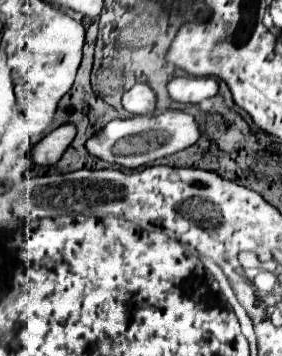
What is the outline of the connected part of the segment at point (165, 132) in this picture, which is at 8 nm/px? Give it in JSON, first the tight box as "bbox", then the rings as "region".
{"bbox":[86,110,200,168],"region":[[[166,110],[158,116],[132,116],[128,120],[112,120],[102,132],[86,142],[90,154],[100,160],[120,164],[124,168],[140,168],[152,164],[158,158],[176,154],[184,148],[190,148],[200,138],[200,126],[194,116],[182,110]]]}

